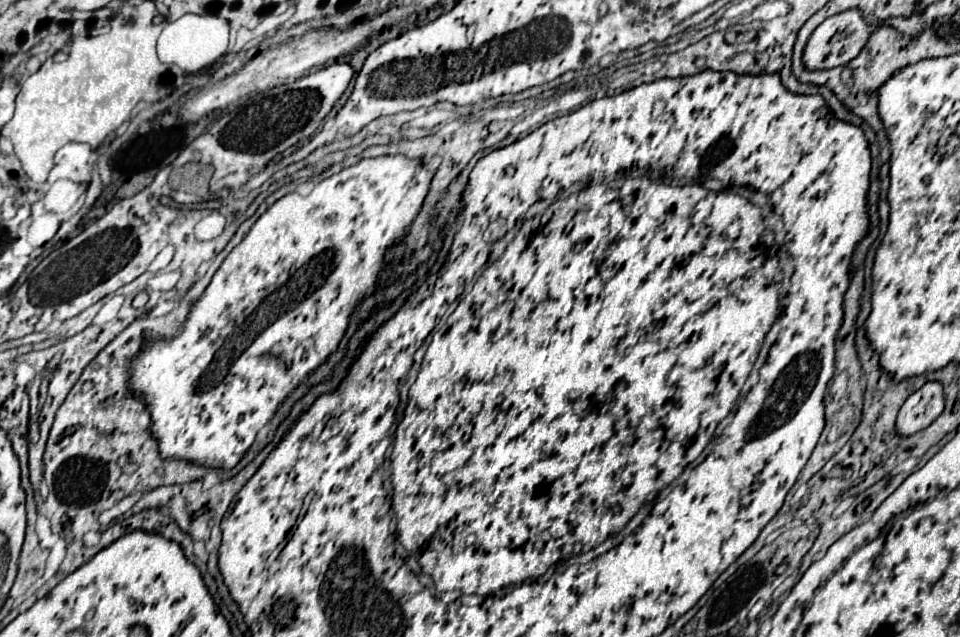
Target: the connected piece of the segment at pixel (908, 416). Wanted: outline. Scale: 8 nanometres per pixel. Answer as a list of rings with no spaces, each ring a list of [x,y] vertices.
[[[928,382],[918,392],[914,392],[900,408],[896,418],[898,436],[912,436],[928,428],[928,424],[932,424],[932,420],[936,420],[936,416],[940,416],[942,410],[944,410],[942,386],[938,382]]]

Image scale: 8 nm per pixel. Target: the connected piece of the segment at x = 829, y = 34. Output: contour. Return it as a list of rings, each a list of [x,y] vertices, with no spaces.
[[[846,10],[842,14],[830,16],[812,32],[802,54],[802,64],[808,70],[830,70],[836,66],[844,66],[860,54],[860,50],[864,48],[872,32],[874,32],[874,26],[864,22],[860,10]]]

